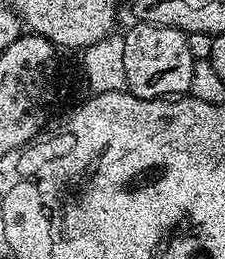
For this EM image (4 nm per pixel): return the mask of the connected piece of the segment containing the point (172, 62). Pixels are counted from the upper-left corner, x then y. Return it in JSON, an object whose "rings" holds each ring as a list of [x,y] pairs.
{"rings":[[[134,23],[124,33],[124,75],[126,89],[144,99],[173,99],[189,94],[194,56],[185,33],[163,25]]]}

